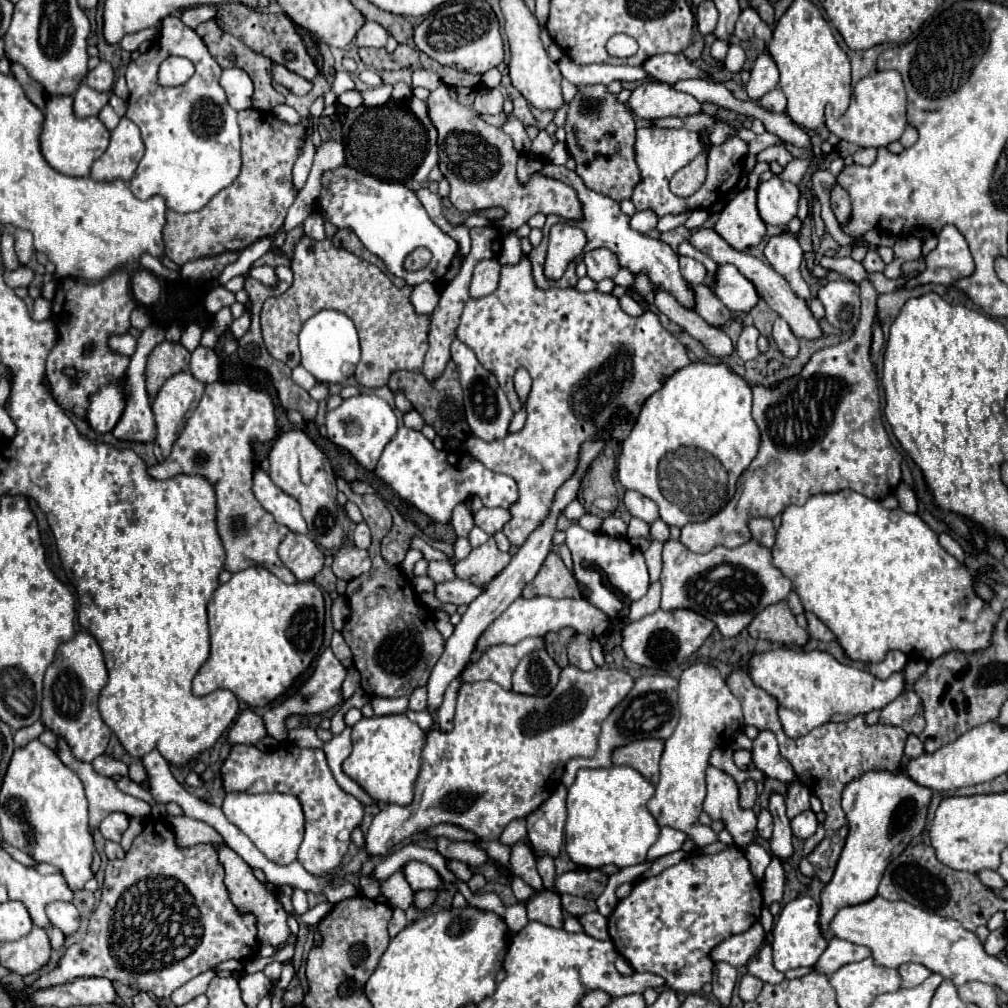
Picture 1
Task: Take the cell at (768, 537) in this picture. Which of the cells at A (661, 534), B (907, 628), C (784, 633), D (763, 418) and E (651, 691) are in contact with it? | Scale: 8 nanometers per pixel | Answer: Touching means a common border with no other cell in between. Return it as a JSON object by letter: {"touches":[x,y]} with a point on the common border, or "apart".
{"A":"apart","B":{"touches":[774,539]},"C":"apart","D":{"touches":[752,519]},"E":"apart"}

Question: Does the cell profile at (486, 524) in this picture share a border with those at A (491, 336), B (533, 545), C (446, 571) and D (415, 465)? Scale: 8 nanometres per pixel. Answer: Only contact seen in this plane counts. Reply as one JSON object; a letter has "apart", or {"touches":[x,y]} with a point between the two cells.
{"A":{"touches":[509,520]},"B":"apart","C":"apart","D":{"touches":[496,506]}}

